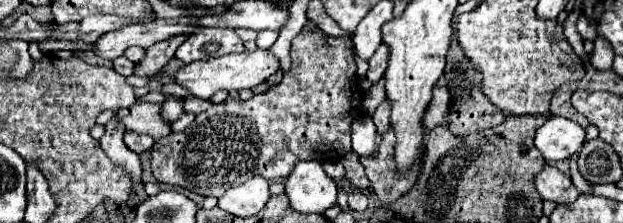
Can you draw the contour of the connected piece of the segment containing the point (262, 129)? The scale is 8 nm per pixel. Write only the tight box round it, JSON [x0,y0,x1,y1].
[152,20,362,198]

